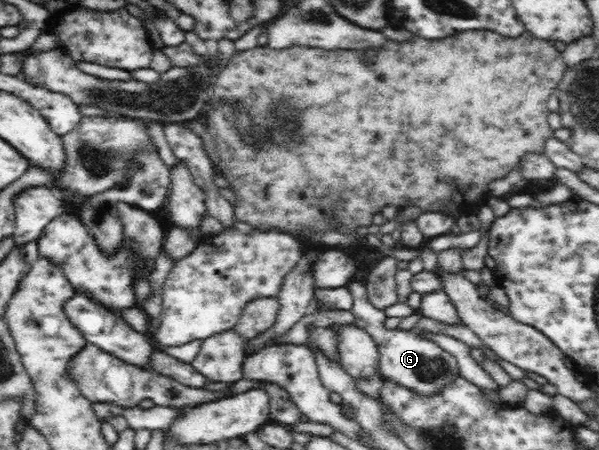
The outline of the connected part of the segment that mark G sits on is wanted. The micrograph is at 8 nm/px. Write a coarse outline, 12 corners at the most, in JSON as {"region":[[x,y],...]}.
{"region":[[363,282],[347,284],[379,374],[421,395],[459,375],[455,356],[413,331],[388,330]]}

